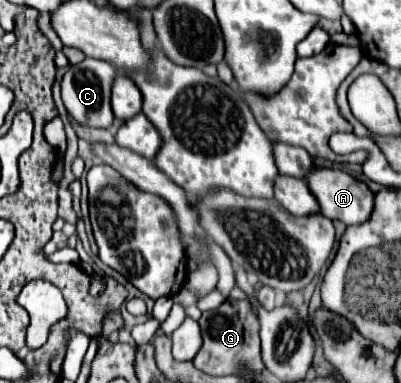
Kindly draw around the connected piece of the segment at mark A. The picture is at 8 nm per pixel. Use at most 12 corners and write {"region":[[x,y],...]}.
{"region":[[342,170],[308,180],[322,214],[346,226],[366,222],[374,194]]}

